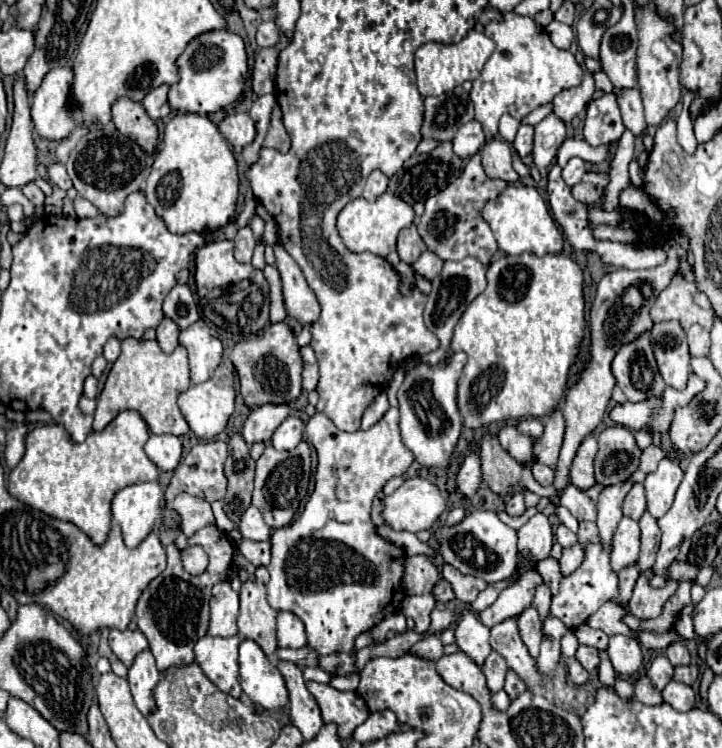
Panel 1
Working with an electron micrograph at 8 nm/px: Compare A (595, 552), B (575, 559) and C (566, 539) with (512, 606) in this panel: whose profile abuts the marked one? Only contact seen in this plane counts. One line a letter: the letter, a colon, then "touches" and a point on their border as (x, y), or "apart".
A: apart
B: apart
C: apart

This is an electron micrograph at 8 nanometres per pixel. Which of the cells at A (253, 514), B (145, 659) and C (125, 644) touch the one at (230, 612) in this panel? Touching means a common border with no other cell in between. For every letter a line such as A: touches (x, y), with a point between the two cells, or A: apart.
A: apart
B: apart
C: apart

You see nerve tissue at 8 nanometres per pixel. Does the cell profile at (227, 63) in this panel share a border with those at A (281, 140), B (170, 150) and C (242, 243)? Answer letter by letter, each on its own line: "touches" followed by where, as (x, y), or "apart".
A: apart
B: touches (191, 112)
C: apart

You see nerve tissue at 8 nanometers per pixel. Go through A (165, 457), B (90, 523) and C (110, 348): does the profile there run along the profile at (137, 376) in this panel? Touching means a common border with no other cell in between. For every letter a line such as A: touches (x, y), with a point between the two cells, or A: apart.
A: touches (167, 433)
B: touches (126, 410)
C: touches (119, 353)

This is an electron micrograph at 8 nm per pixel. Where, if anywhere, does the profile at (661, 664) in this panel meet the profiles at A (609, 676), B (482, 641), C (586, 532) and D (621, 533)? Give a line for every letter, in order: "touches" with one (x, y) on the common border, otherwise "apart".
A: apart
B: apart
C: apart
D: apart

